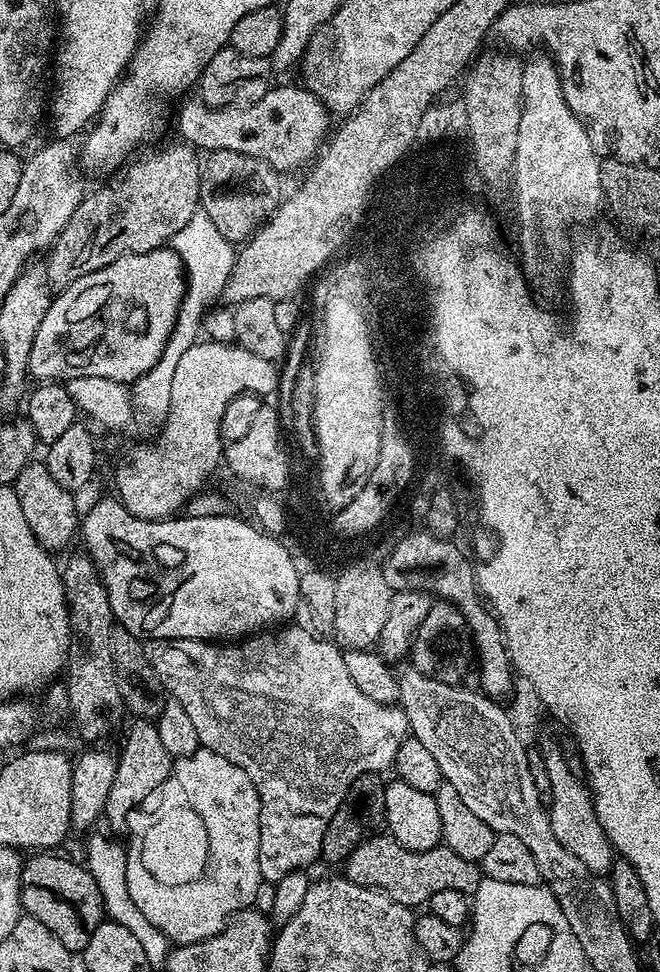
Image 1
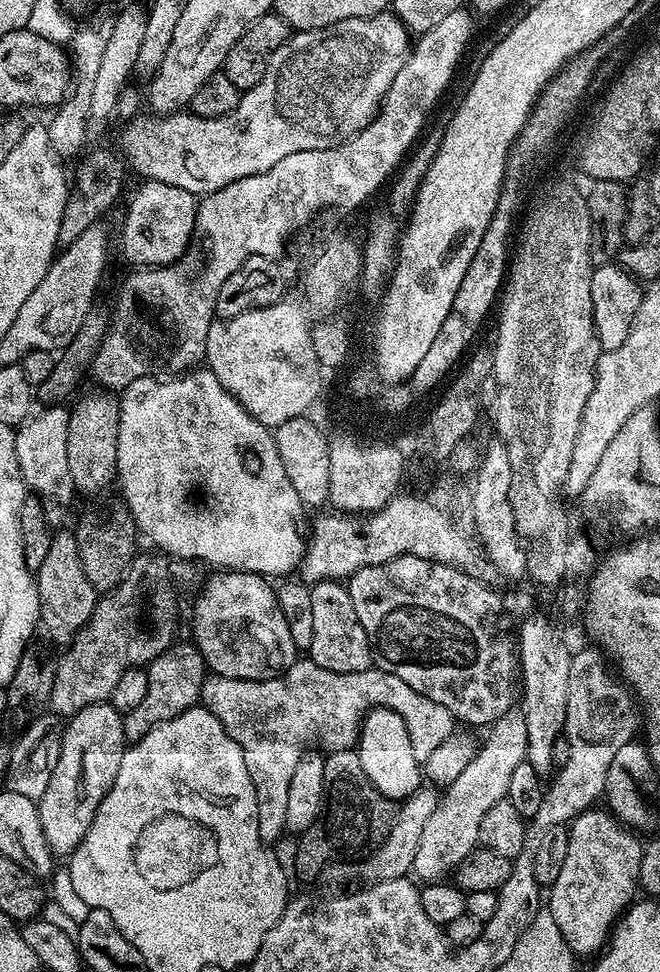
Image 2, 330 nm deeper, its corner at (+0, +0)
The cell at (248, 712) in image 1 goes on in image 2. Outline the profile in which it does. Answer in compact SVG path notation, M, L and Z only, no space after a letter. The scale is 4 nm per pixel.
M300 658L296 663L291 664L283 674L269 680L239 680L238 678L209 675L200 691L200 698L203 707L208 708L210 714L214 714L214 718L218 718L218 722L222 722L226 734L230 734L230 738L234 738L234 742L238 742L238 746L242 750L242 758L246 758L246 770L250 770L250 778L254 782L256 801L258 802L258 834L269 846L272 846L280 836L285 835L286 794L290 791L290 778L294 778L294 766L298 766L298 762L309 751L308 744L314 743L315 740L328 740L327 747L333 752L343 748L355 749L360 738L360 722L371 708L389 708L402 718L402 722L406 722L406 730L410 734L410 746L414 746L414 758L421 762L430 758L430 754L437 749L441 742L446 742L446 738L450 738L450 734L454 730L454 718L450 714L450 710L446 710L446 706L438 706L438 702L430 702L430 698L418 694L418 690L410 690L410 686L406 686L406 682L402 682L402 678L394 678L394 674L386 674L381 668L375 666L354 674L338 674L334 670L322 670L322 666L318 666L311 658Z

